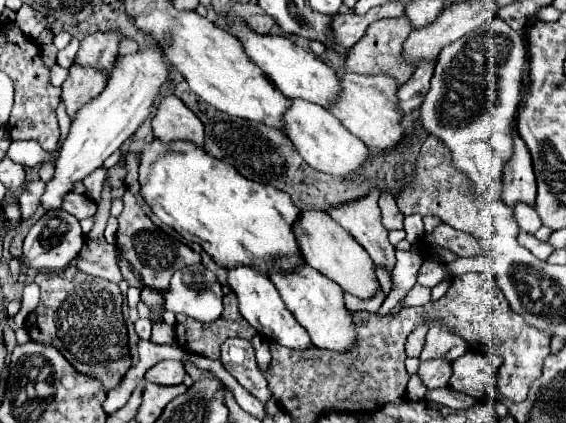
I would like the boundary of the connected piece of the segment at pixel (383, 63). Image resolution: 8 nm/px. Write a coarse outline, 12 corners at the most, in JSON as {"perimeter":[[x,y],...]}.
{"perimeter":[[373,22],[347,54],[357,74],[409,76],[401,48],[413,26]]}

